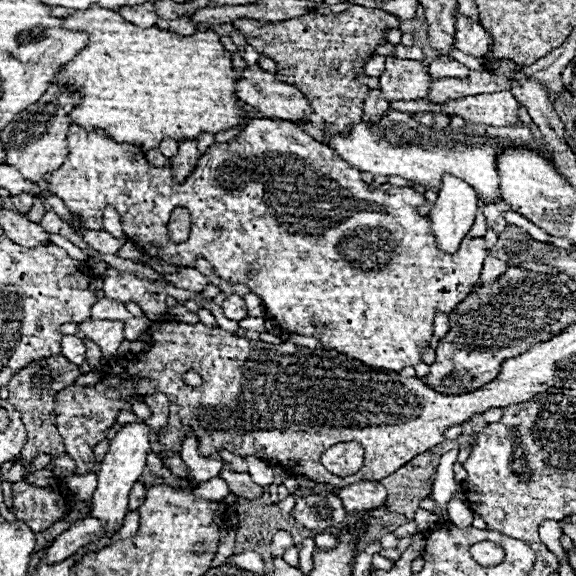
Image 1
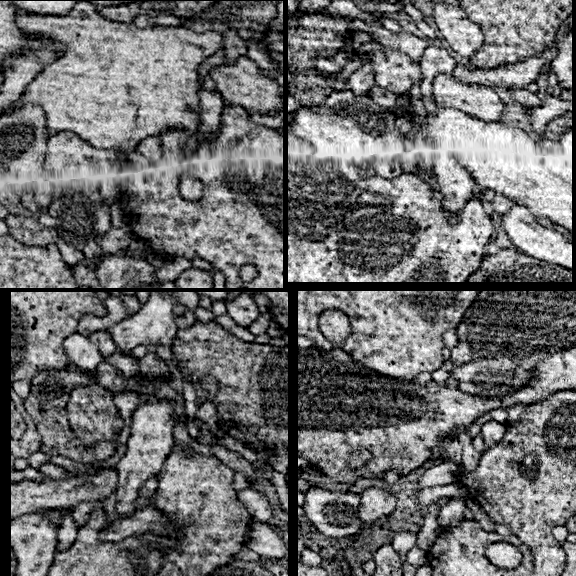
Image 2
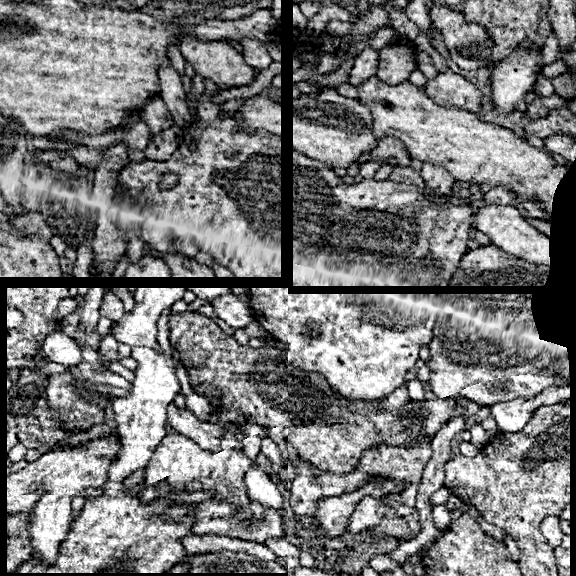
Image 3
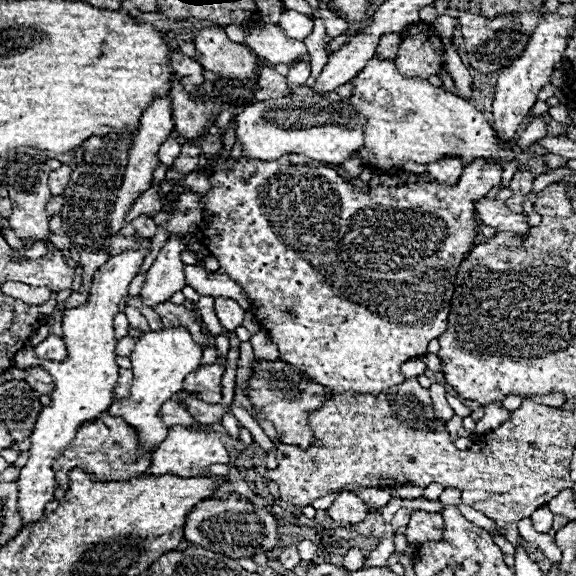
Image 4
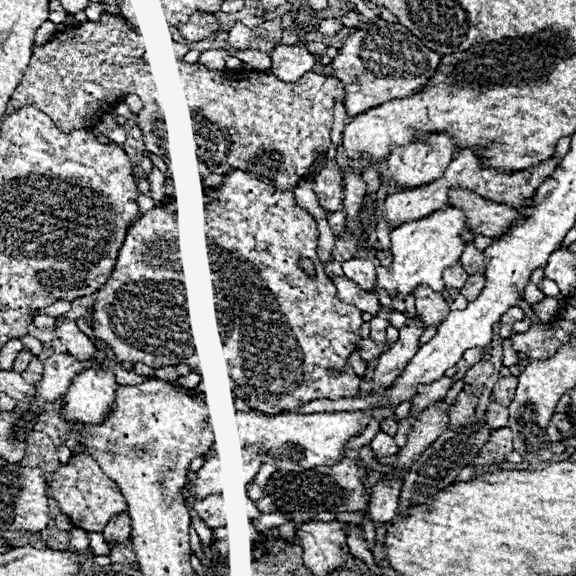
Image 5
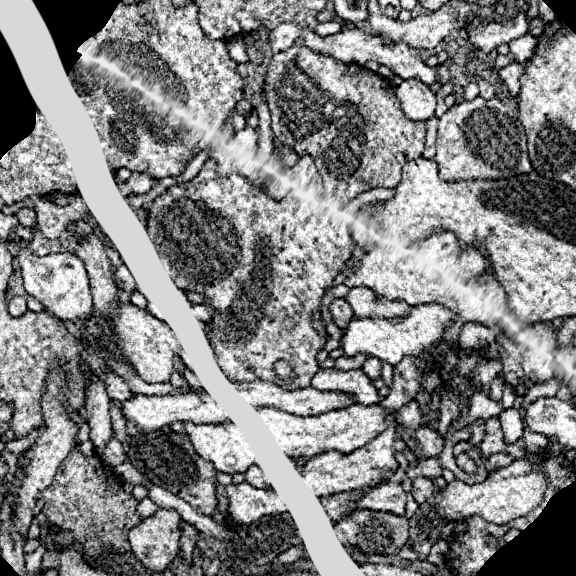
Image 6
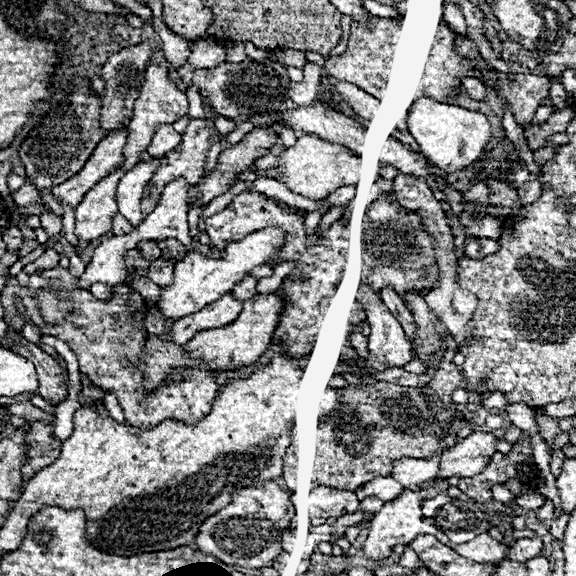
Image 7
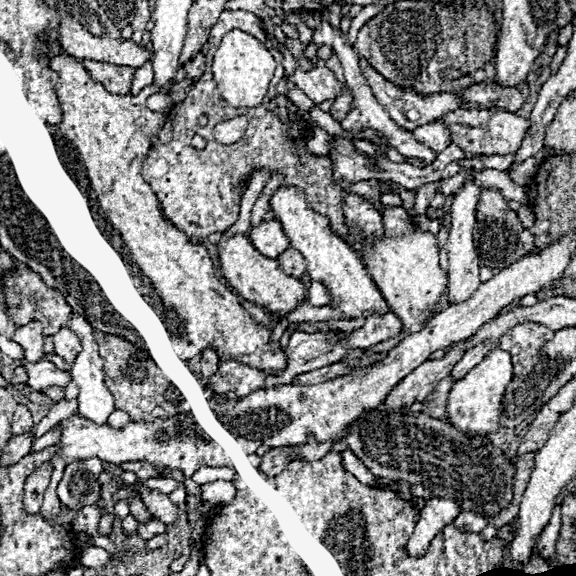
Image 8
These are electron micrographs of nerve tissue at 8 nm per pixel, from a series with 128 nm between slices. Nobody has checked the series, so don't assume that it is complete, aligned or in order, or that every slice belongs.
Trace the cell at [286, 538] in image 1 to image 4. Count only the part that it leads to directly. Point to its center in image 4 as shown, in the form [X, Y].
[289, 558]

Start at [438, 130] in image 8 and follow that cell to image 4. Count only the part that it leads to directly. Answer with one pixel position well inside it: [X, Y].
[169, 152]

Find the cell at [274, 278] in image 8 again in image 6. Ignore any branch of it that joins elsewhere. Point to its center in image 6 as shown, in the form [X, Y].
[391, 274]

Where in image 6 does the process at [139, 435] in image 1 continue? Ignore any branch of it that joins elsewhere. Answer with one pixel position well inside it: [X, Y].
[389, 340]

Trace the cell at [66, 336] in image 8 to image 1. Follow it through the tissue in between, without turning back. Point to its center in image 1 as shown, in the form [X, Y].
[368, 495]

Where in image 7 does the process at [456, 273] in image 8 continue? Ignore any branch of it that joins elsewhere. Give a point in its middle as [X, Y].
[337, 128]

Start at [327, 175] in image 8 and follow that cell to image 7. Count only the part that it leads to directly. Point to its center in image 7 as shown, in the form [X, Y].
[89, 332]

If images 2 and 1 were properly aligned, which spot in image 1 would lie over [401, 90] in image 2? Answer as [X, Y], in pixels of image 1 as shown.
[412, 96]

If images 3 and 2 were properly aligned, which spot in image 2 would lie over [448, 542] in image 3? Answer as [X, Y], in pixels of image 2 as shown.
[452, 538]

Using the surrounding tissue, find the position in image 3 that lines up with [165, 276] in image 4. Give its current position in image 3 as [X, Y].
[153, 268]

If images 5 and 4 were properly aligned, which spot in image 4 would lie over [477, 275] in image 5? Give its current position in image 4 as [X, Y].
[118, 333]

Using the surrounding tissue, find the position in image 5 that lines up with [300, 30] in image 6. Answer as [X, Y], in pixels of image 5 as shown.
[141, 80]

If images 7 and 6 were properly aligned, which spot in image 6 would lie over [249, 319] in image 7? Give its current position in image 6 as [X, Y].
[347, 280]

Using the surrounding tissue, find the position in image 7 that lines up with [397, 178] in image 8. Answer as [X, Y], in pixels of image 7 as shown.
[192, 174]

